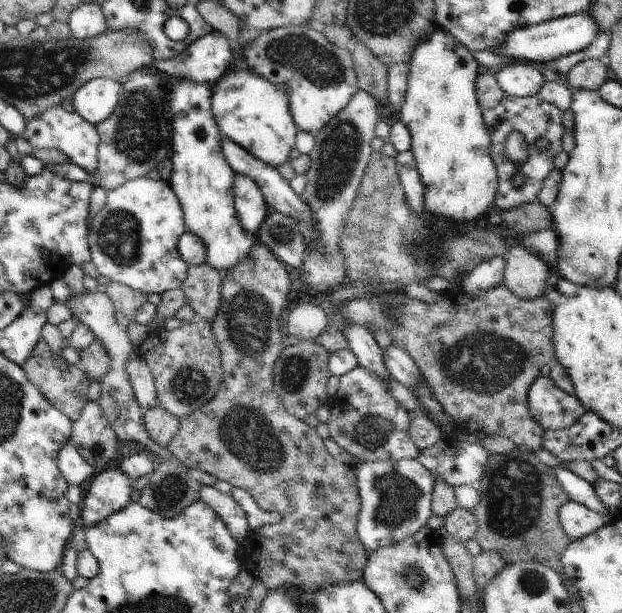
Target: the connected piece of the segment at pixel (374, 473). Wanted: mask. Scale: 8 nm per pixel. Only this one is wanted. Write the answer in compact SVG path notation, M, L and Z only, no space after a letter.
M417 459L368 461L355 465L357 488L361 499L357 534L368 555L375 549L394 545L414 535L433 514L431 501L435 481L428 469Z

